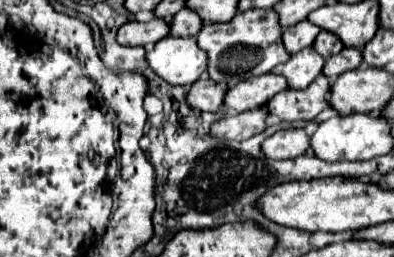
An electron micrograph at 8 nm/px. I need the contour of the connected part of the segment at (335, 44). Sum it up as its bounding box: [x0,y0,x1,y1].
[313,30,343,58]

